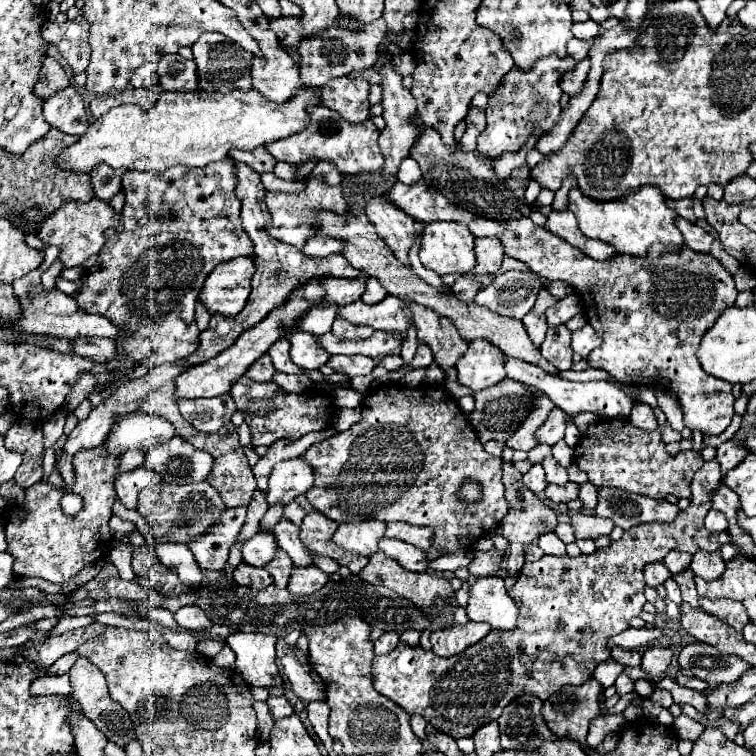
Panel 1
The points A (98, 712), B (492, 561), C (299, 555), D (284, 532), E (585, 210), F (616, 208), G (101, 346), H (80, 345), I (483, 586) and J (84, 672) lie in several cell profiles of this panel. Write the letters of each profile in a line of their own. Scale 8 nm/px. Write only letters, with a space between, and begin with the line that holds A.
A J
B
C D
E F
G H
I

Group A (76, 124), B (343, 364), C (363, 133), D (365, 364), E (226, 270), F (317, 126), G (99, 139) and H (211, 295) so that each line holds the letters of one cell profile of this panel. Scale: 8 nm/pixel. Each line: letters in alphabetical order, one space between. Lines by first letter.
A
B D
C F
E H
G

